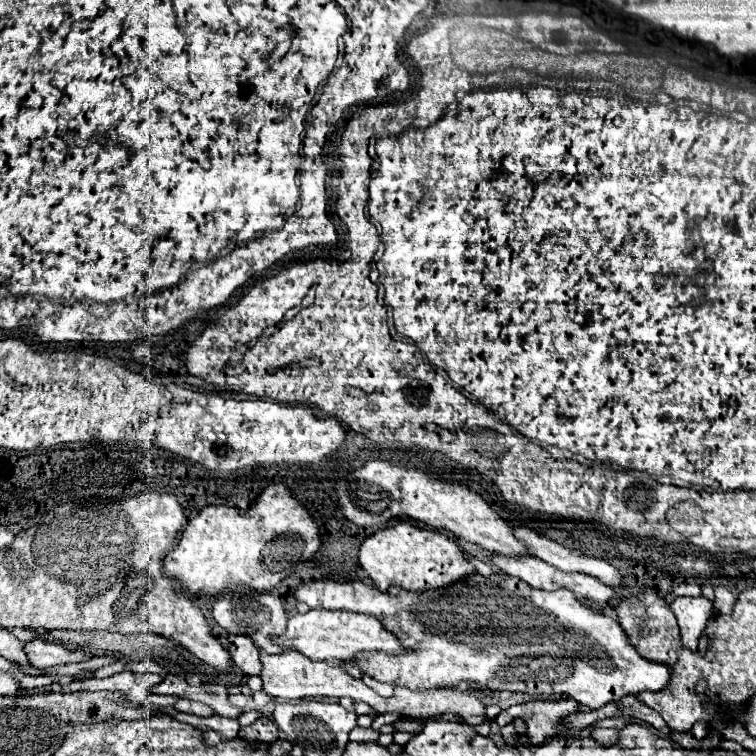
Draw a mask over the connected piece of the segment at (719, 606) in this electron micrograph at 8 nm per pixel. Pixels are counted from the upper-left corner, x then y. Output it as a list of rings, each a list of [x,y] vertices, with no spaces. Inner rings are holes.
[[[716,586],[714,588],[714,610],[716,612],[722,612],[722,614],[728,614],[732,608],[734,608],[734,594],[730,590],[726,590],[724,586]]]

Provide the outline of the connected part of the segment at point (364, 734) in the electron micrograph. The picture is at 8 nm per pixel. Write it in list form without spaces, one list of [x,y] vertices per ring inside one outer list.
[[[356,726],[350,732],[350,740],[356,740],[356,742],[376,742],[378,736],[380,732],[374,732],[372,728],[360,728],[360,726]]]

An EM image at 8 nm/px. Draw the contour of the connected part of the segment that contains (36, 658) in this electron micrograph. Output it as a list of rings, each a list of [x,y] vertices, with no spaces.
[[[32,640],[24,644],[24,652],[30,666],[40,670],[92,658],[92,654],[86,654],[84,650],[68,650],[64,644],[56,644],[50,640]]]

